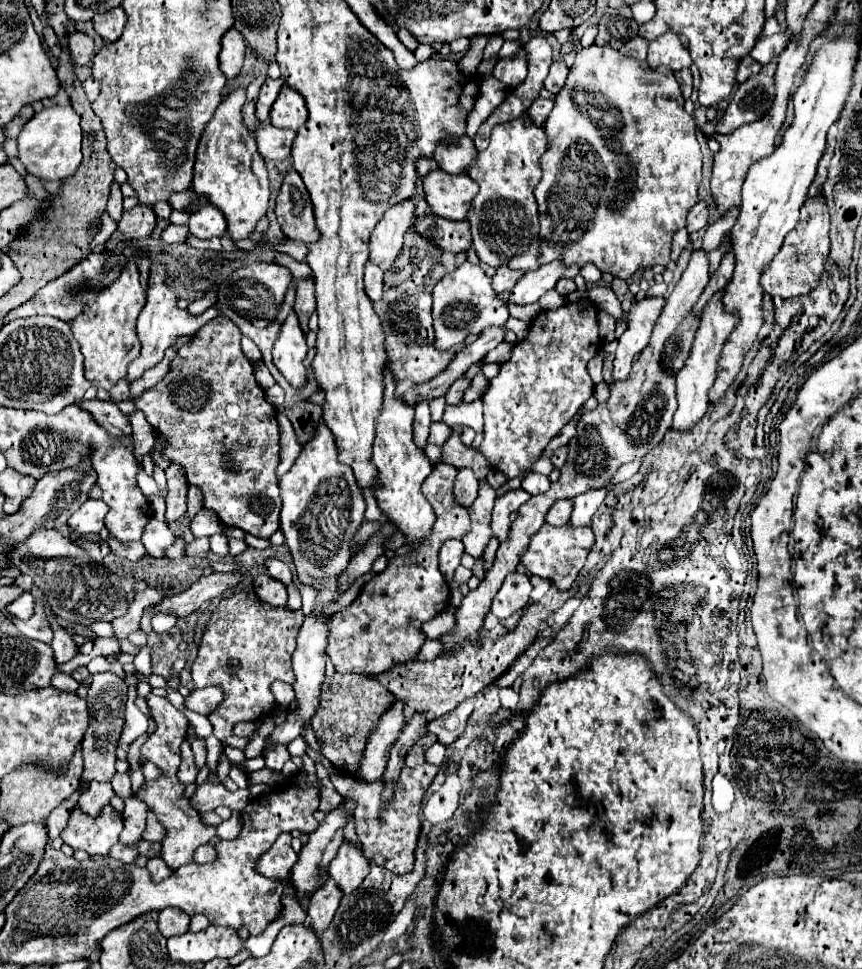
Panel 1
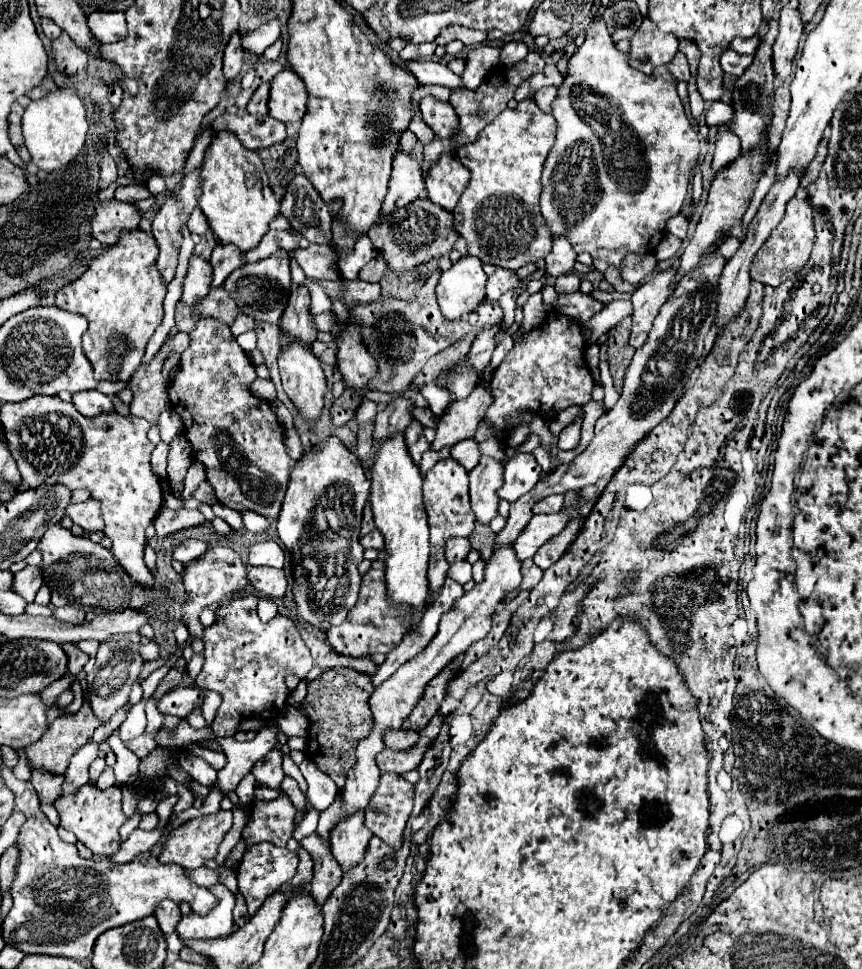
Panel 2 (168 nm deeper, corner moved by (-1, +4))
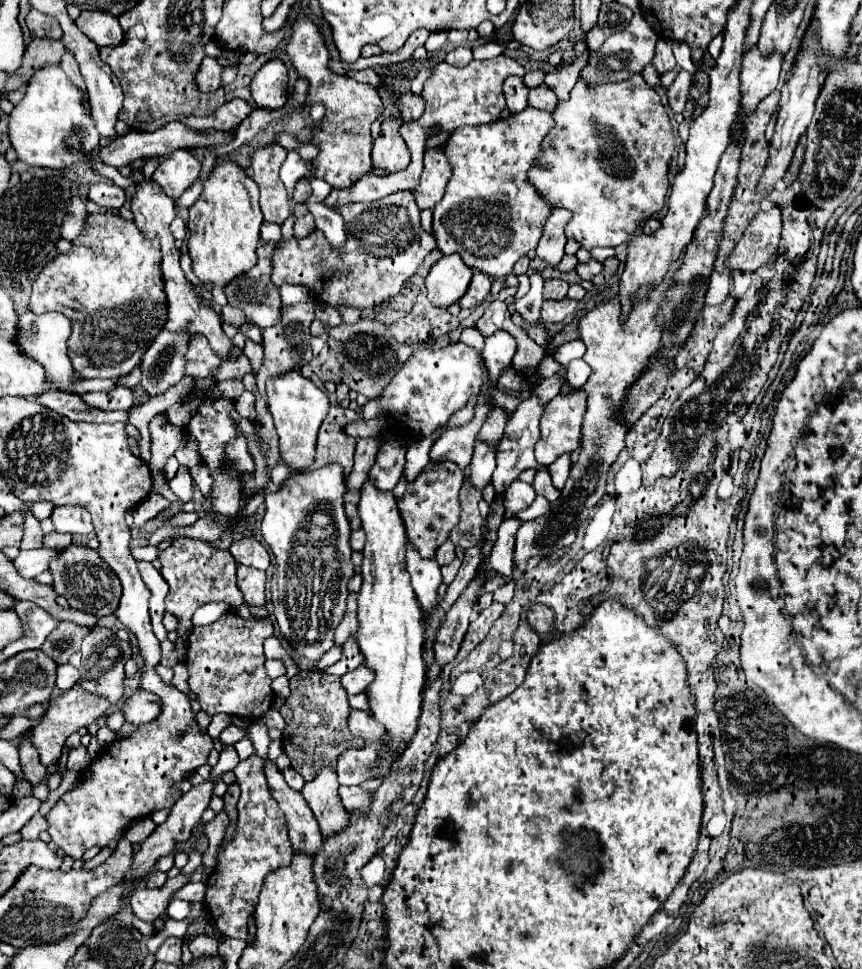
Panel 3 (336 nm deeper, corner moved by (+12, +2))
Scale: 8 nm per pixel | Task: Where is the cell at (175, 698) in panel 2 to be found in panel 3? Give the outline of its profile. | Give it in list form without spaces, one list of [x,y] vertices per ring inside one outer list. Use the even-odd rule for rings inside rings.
[[[136,690],[120,708],[120,712],[124,714],[124,720],[128,724],[146,724],[152,722],[152,718],[156,718],[156,714],[160,714],[160,702],[152,692],[146,690]]]

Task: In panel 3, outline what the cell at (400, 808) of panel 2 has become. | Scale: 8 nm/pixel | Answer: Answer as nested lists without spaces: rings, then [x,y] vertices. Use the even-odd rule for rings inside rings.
[[[340,786],[338,788],[338,796],[340,796],[340,802],[342,802],[342,806],[346,810],[352,810],[352,808],[368,808],[370,806],[370,800],[372,800],[372,794],[368,794],[360,786]]]

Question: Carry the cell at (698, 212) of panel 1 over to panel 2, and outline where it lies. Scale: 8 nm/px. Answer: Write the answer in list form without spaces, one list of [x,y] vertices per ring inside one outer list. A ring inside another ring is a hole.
[[[677,214],[677,216],[673,216],[673,220],[669,220],[669,232],[681,240],[687,234],[687,226],[689,226],[689,218],[683,214]]]

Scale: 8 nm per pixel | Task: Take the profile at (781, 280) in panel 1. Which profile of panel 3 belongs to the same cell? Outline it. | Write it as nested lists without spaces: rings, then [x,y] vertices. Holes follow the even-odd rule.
[[[774,206],[770,210],[760,210],[754,216],[754,224],[748,226],[748,230],[742,234],[740,242],[732,250],[732,254],[726,260],[726,266],[740,272],[754,272],[756,268],[768,264],[772,258],[776,258],[778,240],[780,240],[780,210]]]

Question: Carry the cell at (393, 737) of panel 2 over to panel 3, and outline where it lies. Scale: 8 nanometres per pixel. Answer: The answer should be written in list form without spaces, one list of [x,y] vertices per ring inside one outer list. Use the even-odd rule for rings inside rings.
[[[352,710],[348,716],[348,730],[362,740],[380,740],[384,736],[384,726],[372,722],[372,716],[362,710]]]

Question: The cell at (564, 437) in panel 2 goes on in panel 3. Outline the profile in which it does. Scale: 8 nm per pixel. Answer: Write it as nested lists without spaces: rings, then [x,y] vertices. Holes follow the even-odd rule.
[[[574,390],[570,394],[558,394],[548,402],[544,418],[540,420],[542,436],[534,448],[534,456],[540,466],[550,466],[558,456],[578,450],[586,398],[586,392]]]

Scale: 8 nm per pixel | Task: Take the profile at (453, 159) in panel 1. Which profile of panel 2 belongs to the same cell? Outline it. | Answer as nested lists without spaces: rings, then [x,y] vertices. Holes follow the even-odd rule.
[[[423,98],[421,116],[425,124],[441,138],[453,138],[459,134],[459,116],[447,102],[439,102],[435,98]]]

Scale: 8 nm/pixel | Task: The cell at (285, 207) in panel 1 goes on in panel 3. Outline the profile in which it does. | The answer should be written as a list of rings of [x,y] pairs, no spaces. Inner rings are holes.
[[[302,178],[302,180],[296,184],[296,190],[294,190],[294,202],[296,202],[296,204],[300,204],[300,202],[308,200],[308,196],[310,196],[310,194],[312,194],[310,184],[308,184],[308,180],[306,180],[306,178]]]

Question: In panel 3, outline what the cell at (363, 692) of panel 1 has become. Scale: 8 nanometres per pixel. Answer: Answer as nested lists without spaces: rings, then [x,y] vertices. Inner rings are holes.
[[[314,670],[298,672],[290,678],[290,696],[280,708],[286,722],[282,732],[284,754],[290,758],[292,768],[308,782],[316,776],[320,766],[336,766],[336,758],[348,748],[362,748],[364,740],[348,734],[346,718],[350,714],[348,694],[340,686],[338,676],[322,676]]]

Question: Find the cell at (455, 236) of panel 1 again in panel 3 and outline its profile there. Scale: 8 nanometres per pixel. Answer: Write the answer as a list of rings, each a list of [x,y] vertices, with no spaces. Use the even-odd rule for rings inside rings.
[[[408,190],[376,202],[344,204],[336,212],[344,218],[348,236],[344,246],[332,246],[320,230],[314,230],[306,238],[292,236],[290,240],[278,242],[272,270],[272,284],[276,288],[296,284],[312,290],[320,302],[332,308],[352,306],[364,310],[394,298],[402,290],[402,284],[418,270],[426,254],[436,248],[432,234],[420,226],[420,210],[414,194]]]

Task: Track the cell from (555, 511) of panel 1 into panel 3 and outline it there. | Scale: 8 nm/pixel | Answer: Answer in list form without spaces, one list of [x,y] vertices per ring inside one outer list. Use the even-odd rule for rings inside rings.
[[[516,480],[516,482],[512,482],[512,486],[508,486],[508,490],[506,490],[506,500],[504,500],[506,512],[508,512],[508,514],[516,514],[516,512],[528,508],[534,498],[536,498],[534,488],[532,488],[530,484],[522,482],[522,480]]]

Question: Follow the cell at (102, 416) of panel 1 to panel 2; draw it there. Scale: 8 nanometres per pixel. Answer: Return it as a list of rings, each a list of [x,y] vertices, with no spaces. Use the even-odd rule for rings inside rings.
[[[85,390],[85,392],[73,394],[73,404],[83,416],[93,418],[95,416],[95,404],[111,404],[111,398],[97,392],[97,390]]]

